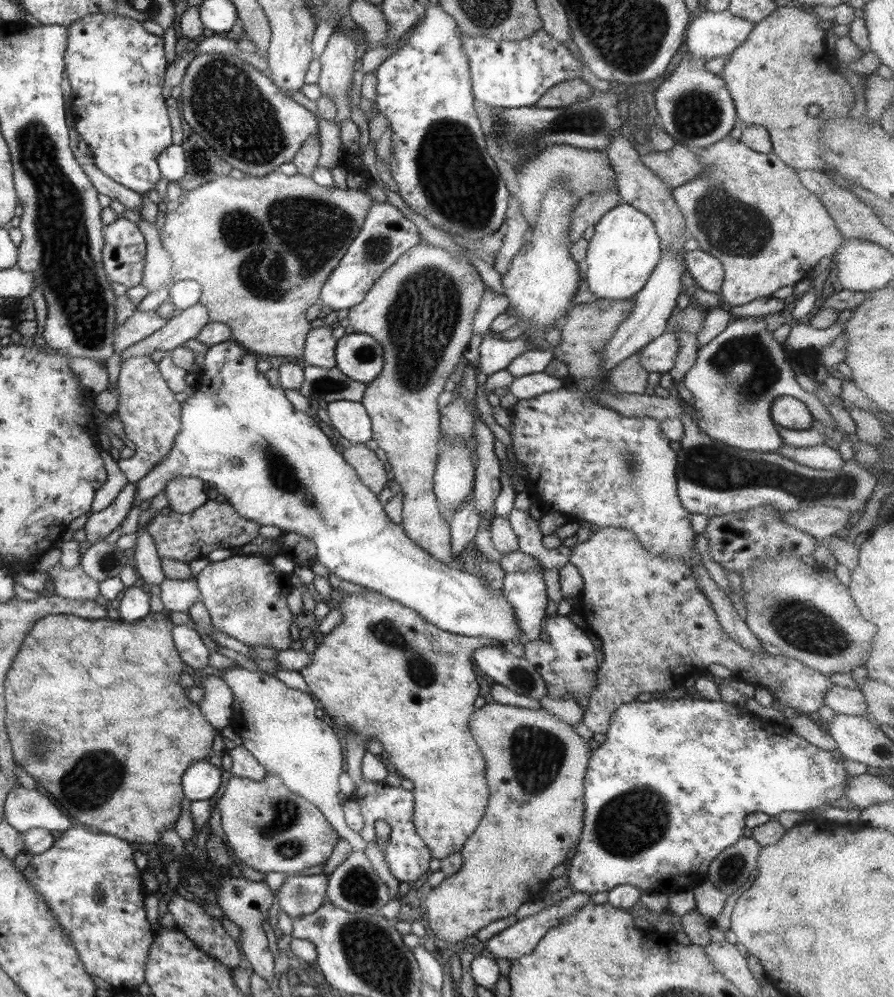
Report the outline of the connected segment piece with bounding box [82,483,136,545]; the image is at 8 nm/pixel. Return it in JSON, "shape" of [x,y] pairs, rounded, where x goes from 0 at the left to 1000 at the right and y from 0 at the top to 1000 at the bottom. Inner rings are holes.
{"shape":[[[142,484],[120,510],[103,515],[97,520],[92,530],[100,547],[115,542],[123,534],[131,533],[138,527],[143,513],[151,506],[151,497],[151,485]]]}

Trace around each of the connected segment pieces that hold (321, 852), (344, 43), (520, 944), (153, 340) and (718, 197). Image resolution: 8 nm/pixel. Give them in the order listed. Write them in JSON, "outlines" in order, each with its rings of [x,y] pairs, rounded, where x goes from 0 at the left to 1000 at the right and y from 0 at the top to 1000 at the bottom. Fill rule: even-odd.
{"outlines":[[[[298,774],[292,782],[279,782],[258,778],[254,782],[252,792],[244,801],[247,830],[261,859],[274,869],[292,876],[312,875],[319,877],[333,876],[339,871],[361,867],[371,856],[379,839],[365,820],[341,800],[328,796],[310,778]]],[[[374,30],[364,50],[355,57],[359,64],[356,82],[358,94],[375,103],[372,123],[381,126],[381,121],[391,116],[388,90],[396,74],[398,57],[395,42],[380,32]]],[[[641,895],[622,908],[578,922],[574,928],[540,945],[539,949],[545,950],[551,963],[567,962],[573,965],[594,956],[614,929],[628,925],[628,921],[636,921],[636,917],[643,917],[659,903],[659,897]]],[[[223,304],[209,308],[164,339],[135,351],[133,363],[144,358],[168,356],[173,351],[190,352],[205,347],[208,341],[218,340],[218,335],[232,324],[233,313],[229,308]]],[[[808,139],[795,144],[793,147],[789,147],[785,154],[780,155],[780,159],[782,159],[782,163],[786,165],[784,173],[782,173],[775,181],[771,181],[771,183],[766,183],[766,185],[762,185],[760,188],[751,189],[749,194],[752,195],[757,209],[760,209],[762,215],[764,215],[768,238],[777,240],[782,250],[789,252],[791,255],[798,256],[798,259],[802,259],[806,264],[810,273],[810,281],[808,282],[808,287],[803,295],[806,298],[806,306],[809,308],[829,307],[829,305],[836,305],[836,303],[840,303],[840,301],[845,301],[845,299],[860,298],[860,296],[865,295],[865,293],[871,289],[878,287],[888,288],[893,282],[896,282],[905,276],[909,267],[912,267],[918,259],[932,257],[934,252],[938,250],[938,246],[943,244],[943,237],[941,237],[941,234],[936,231],[933,221],[927,217],[925,211],[923,211],[918,201],[914,199],[914,196],[905,193],[905,191],[896,185],[890,171],[874,162],[874,159],[867,153],[849,154],[847,151],[838,150],[837,147],[833,147],[827,141]]]]}

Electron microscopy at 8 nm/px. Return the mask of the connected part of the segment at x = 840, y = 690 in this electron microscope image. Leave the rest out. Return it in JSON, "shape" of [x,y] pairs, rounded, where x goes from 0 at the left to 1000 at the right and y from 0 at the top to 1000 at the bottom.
{"shape":[[[930,686],[927,692],[921,698],[923,708],[926,708],[935,716],[947,718],[965,718],[970,716],[968,699],[961,691],[947,690],[936,686]]]}

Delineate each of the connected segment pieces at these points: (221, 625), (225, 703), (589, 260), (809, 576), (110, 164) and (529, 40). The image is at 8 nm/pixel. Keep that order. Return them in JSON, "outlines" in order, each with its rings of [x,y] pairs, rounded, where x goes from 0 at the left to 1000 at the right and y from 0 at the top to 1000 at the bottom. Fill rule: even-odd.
{"outlines":[[[[262,557],[246,564],[234,565],[217,579],[223,602],[232,611],[238,630],[281,650],[292,647],[308,652],[323,651],[327,644],[322,634],[327,617],[320,606],[321,597],[328,591],[323,580],[324,576],[305,569],[299,557]],[[261,590],[272,591],[279,597],[279,602],[270,606],[256,606]]],[[[232,677],[223,687],[227,690],[227,701],[220,706],[227,720],[239,731],[248,731],[257,726],[260,694],[248,679]]],[[[701,204],[690,205],[663,229],[652,261],[657,290],[667,299],[701,301],[717,291],[739,257],[739,242],[727,219]]],[[[875,559],[869,563],[850,563],[829,574],[830,591],[836,619],[832,624],[851,644],[860,645],[883,660],[905,668],[918,676],[947,675],[956,668],[966,668],[972,660],[972,648],[979,628],[966,622],[950,596],[933,575],[917,568],[904,569],[894,561]]],[[[102,14],[87,19],[74,28],[75,39],[73,53],[70,54],[72,70],[75,73],[75,81],[78,87],[81,100],[78,102],[78,112],[83,118],[83,127],[89,139],[97,145],[97,148],[104,155],[104,164],[113,171],[117,177],[122,177],[126,183],[148,191],[149,193],[160,195],[167,193],[178,181],[178,170],[176,169],[176,158],[185,148],[191,143],[191,127],[185,101],[180,95],[182,88],[183,75],[188,63],[185,61],[182,42],[180,37],[168,34],[162,31],[157,22],[143,17],[132,16],[131,14]]],[[[601,30],[579,42],[553,42],[539,37],[512,34],[517,52],[523,61],[527,95],[545,106],[564,109],[596,107],[603,96],[616,86],[648,79],[649,63],[638,51],[607,30]]]]}

